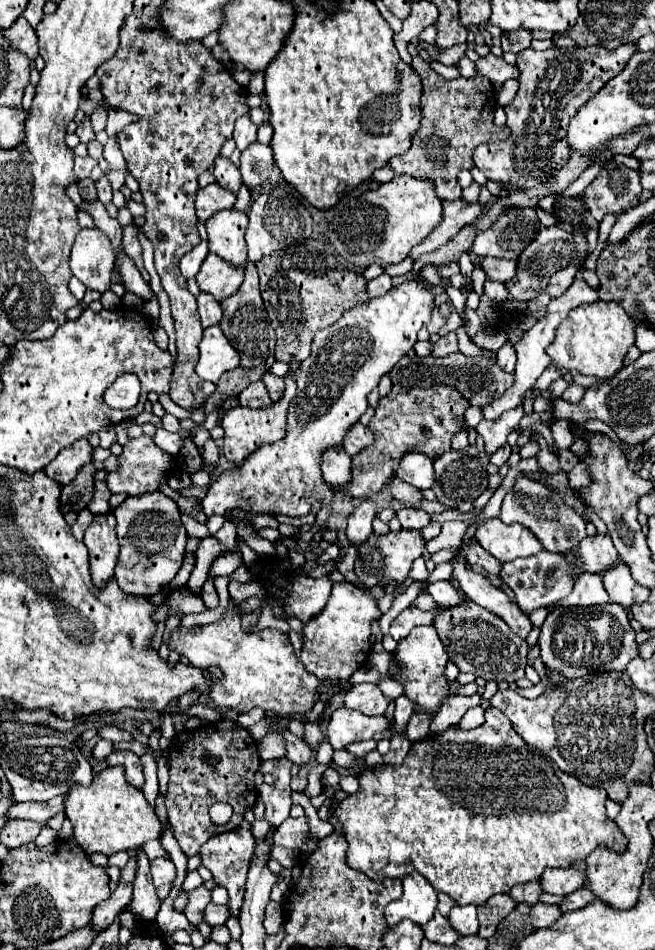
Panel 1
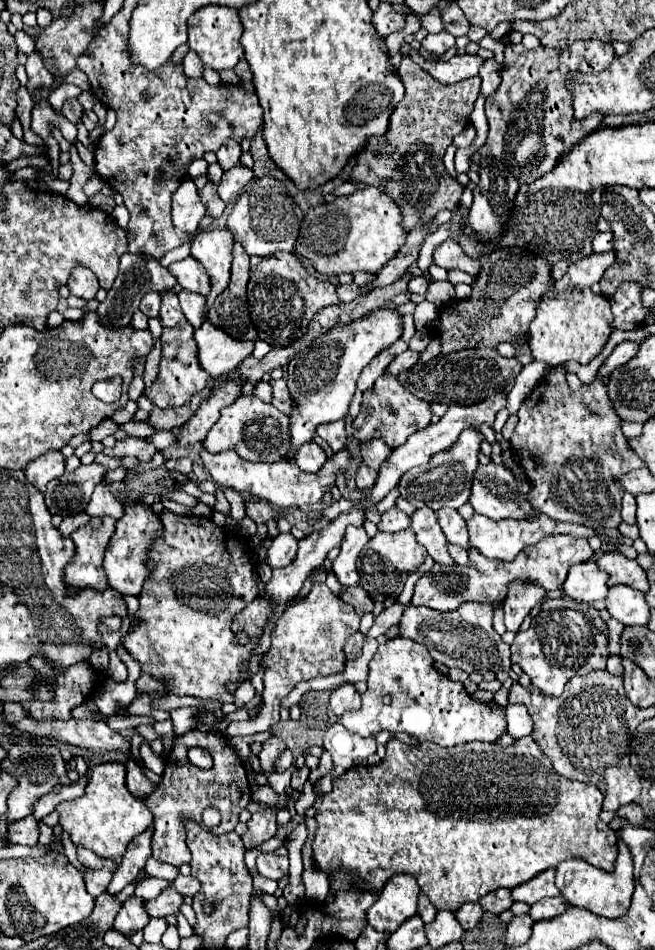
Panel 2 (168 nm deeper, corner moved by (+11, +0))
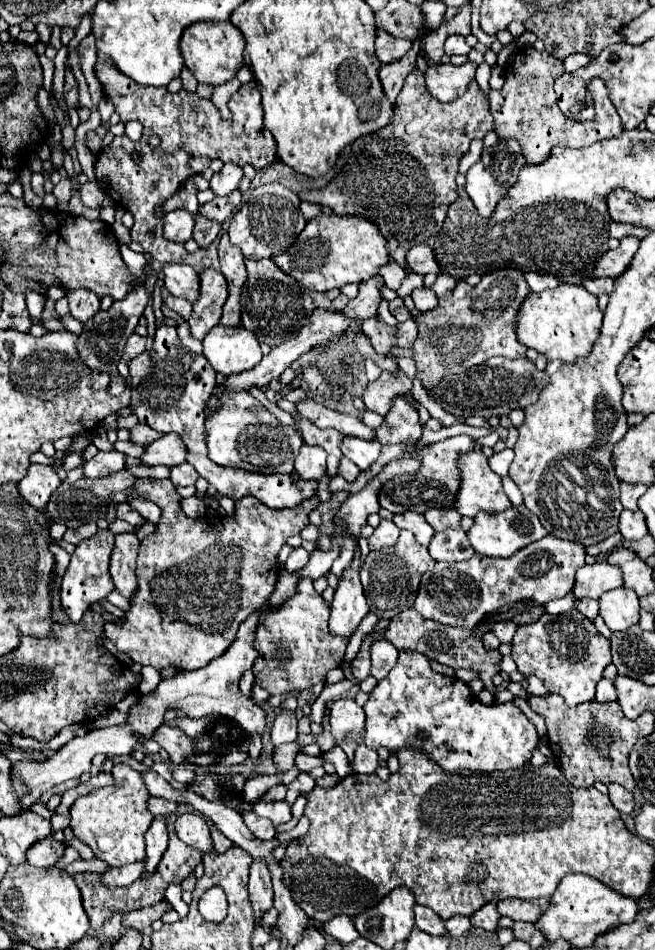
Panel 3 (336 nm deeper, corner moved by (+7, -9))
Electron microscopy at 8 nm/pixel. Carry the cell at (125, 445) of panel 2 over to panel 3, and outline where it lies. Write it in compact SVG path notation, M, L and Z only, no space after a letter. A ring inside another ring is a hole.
M99 451L93 459L85 461L81 465L81 469L83 469L85 477L97 479L97 477L105 477L107 473L121 471L123 465L125 465L123 453L119 453L119 451Z

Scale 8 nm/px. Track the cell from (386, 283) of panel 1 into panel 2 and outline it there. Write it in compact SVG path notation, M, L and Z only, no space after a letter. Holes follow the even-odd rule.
M355 282L351 284L339 284L339 300L341 302L351 302L361 294L361 286L357 286Z

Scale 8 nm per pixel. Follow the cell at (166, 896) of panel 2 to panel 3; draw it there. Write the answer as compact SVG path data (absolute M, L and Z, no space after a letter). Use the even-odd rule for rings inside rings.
M161 901L157 905L151 905L149 909L139 909L137 913L127 913L123 917L123 927L129 927L129 929L137 929L137 931L143 931L145 927L149 927L153 921L161 919L161 915L169 909L171 905L167 901Z

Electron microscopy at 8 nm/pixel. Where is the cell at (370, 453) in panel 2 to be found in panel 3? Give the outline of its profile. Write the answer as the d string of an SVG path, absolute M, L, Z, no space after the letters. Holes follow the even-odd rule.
M345 435L341 441L341 453L351 459L359 469L369 469L369 465L379 457L381 443L379 441L365 441L359 437Z

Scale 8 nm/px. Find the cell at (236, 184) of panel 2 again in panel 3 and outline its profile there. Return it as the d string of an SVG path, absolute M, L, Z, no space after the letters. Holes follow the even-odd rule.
M235 191L229 197L215 197L213 201L199 205L197 215L205 217L205 219L213 219L217 223L223 223L239 207L239 203L241 203L241 193Z

